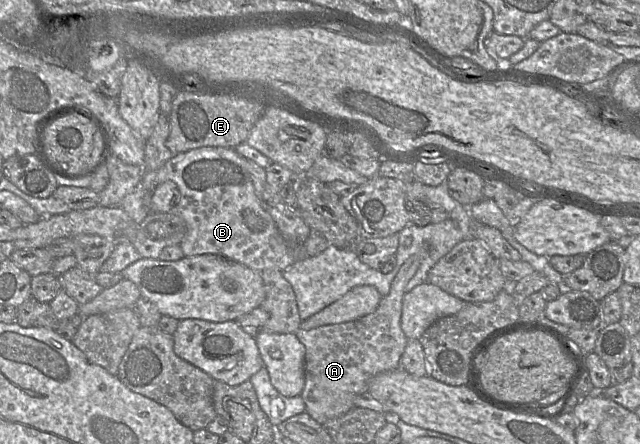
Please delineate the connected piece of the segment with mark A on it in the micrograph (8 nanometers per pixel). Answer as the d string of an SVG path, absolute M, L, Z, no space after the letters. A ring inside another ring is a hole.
M421 246L419 252L405 261L393 279L389 293L374 312L350 322L297 330L296 336L306 351L305 385L300 395L306 406L305 412L319 424L355 407L355 396L368 391L371 378L400 368L400 359L408 342L401 329L404 289L426 256L427 250Z

